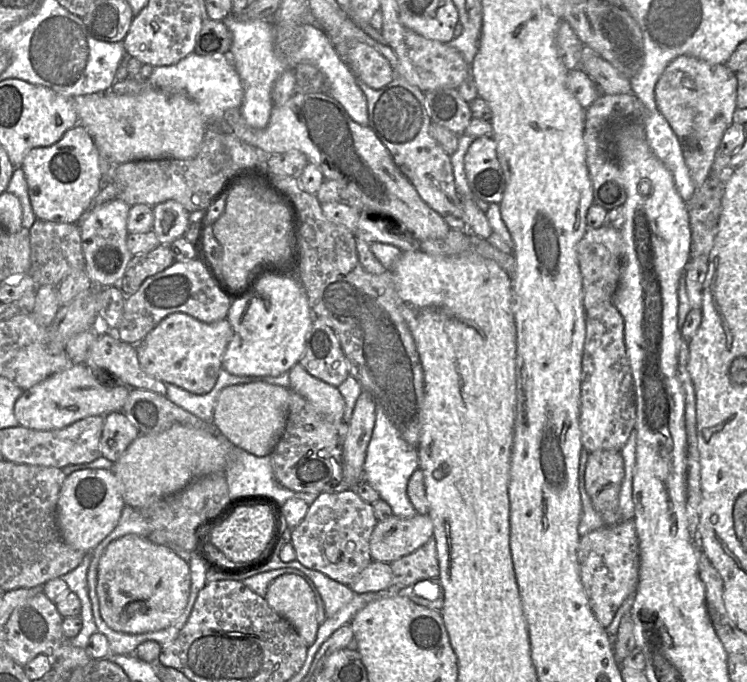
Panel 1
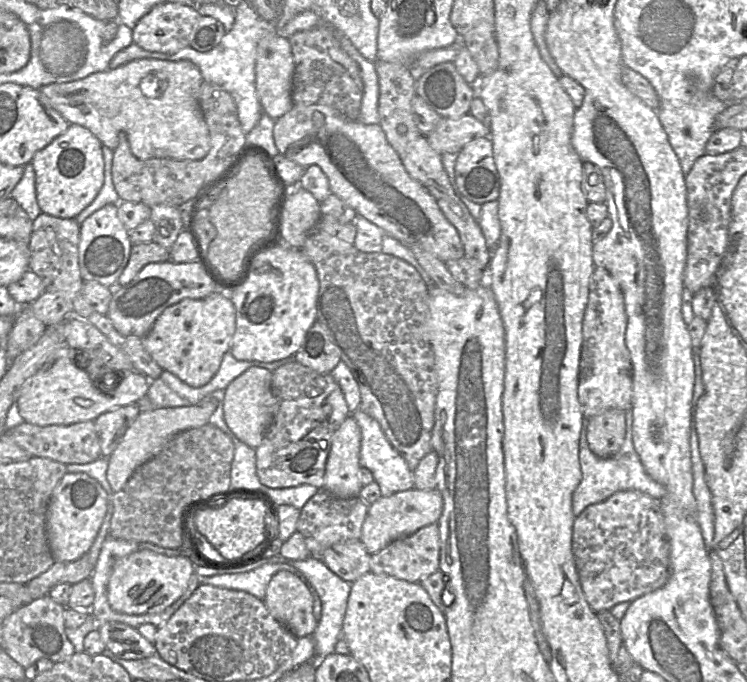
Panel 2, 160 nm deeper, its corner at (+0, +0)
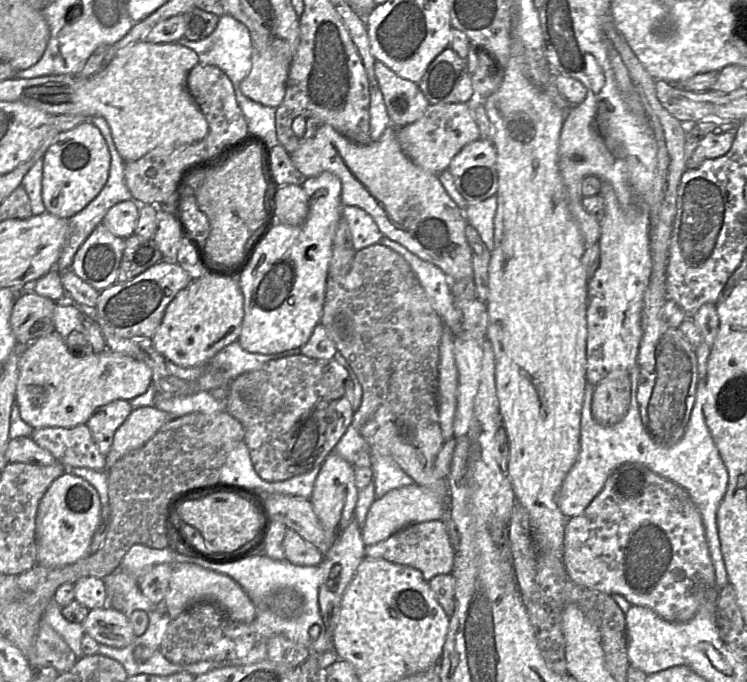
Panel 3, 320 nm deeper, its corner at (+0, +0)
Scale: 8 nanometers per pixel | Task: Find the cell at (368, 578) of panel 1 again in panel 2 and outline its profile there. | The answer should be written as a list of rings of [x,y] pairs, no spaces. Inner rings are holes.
[[[351,539],[326,548],[321,561],[341,579],[352,583],[370,571],[370,557],[359,539]]]

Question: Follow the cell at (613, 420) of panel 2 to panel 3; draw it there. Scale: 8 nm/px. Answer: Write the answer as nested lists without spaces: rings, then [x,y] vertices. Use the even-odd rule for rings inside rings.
[[[627,370],[609,373],[594,387],[591,412],[602,426],[612,426],[625,416],[631,396],[631,379]]]

